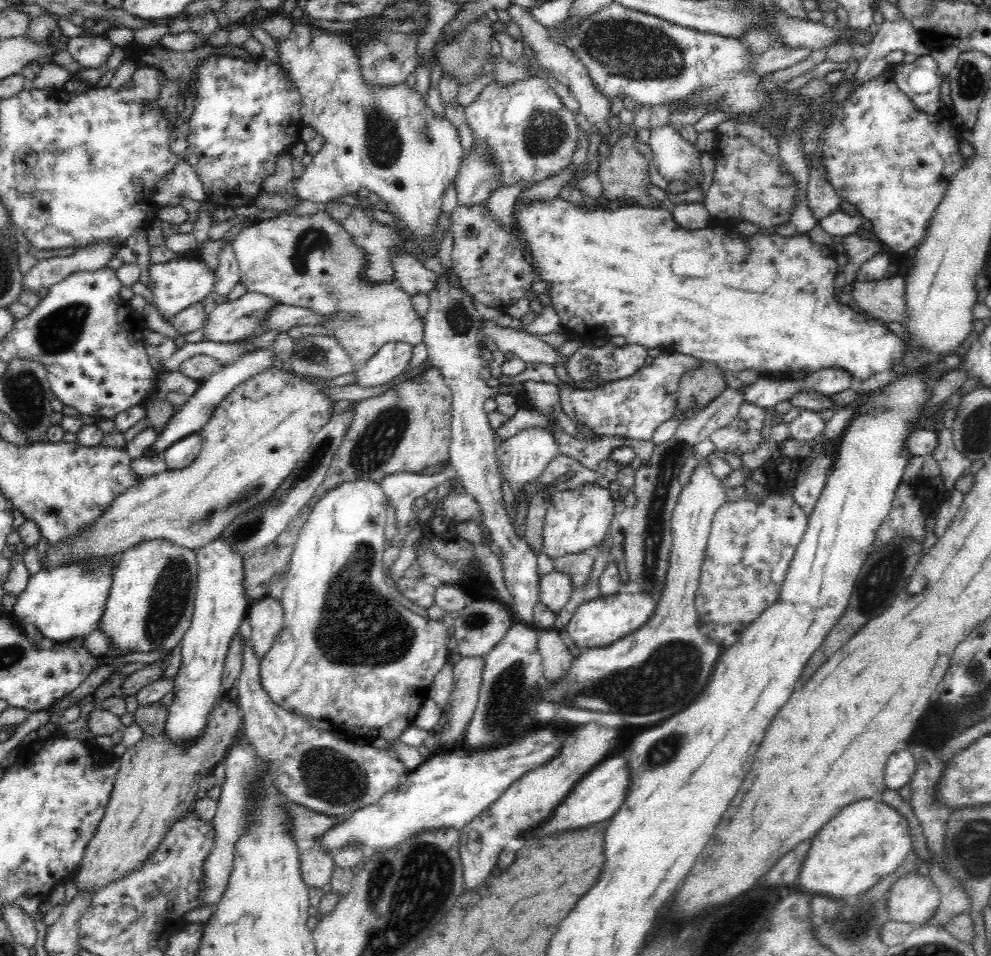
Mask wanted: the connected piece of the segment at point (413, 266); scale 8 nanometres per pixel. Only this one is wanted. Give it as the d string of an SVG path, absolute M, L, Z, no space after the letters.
M398 253L393 256L395 281L408 296L415 294L428 295L435 289L439 276L426 269L416 257L410 253Z

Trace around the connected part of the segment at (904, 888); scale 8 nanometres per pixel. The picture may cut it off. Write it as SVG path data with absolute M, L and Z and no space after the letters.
M910 872L900 876L888 890L888 917L913 926L922 925L940 904L939 888L928 876Z

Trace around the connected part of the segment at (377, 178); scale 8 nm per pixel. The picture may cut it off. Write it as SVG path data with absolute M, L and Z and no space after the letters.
M303 20L293 25L288 39L277 43L277 47L281 66L292 73L294 86L301 97L300 113L302 113L302 123L306 127L312 126L312 128L317 130L320 134L320 137L326 140L326 142L324 142L324 148L313 156L312 163L305 168L305 172L302 174L301 178L296 180L295 187L297 190L297 197L302 200L311 200L312 202L323 205L330 201L338 200L340 197L346 195L354 195L358 193L360 188L368 188L371 196L374 199L384 200L384 202L388 204L388 212L396 215L400 221L404 221L404 225L406 225L413 234L417 234L417 236L430 236L437 228L444 191L448 188L449 184L452 184L452 180L454 180L456 172L458 172L458 168L460 167L462 148L456 128L445 118L442 118L442 120L440 118L434 118L432 110L427 106L422 96L420 96L418 92L410 92L405 84L402 84L402 86L394 86L394 88L386 88L386 90L371 90L369 86L362 82L363 75L360 72L359 58L356 52L352 50L348 38L336 36L336 32L328 33L328 30L312 26L310 23L309 25L305 25L305 21Z

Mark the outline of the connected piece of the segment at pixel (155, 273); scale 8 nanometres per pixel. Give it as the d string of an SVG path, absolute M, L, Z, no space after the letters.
M184 252L176 258L164 263L149 263L147 287L154 294L157 310L165 318L176 316L181 310L190 305L204 301L215 290L216 270L211 269L200 256L195 253Z

